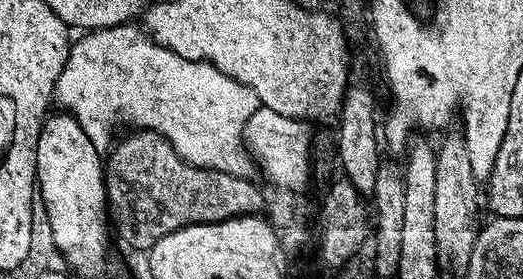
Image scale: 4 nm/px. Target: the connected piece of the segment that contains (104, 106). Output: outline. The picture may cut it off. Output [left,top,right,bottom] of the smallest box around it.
[53,23,262,178]

